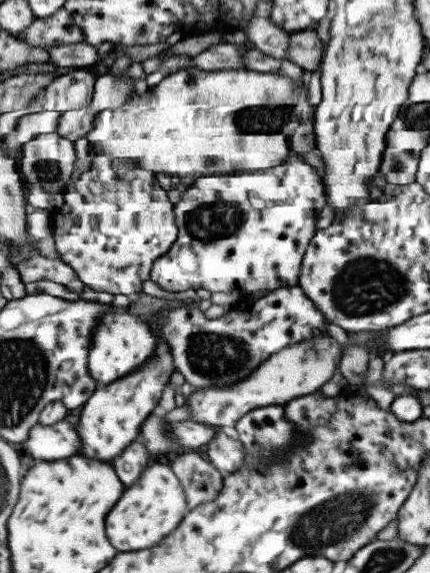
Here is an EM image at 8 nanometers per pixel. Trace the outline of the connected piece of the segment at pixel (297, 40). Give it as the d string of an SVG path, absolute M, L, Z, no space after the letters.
M316 30L294 33L290 42L287 52L288 66L304 74L320 70L327 47L318 37Z

